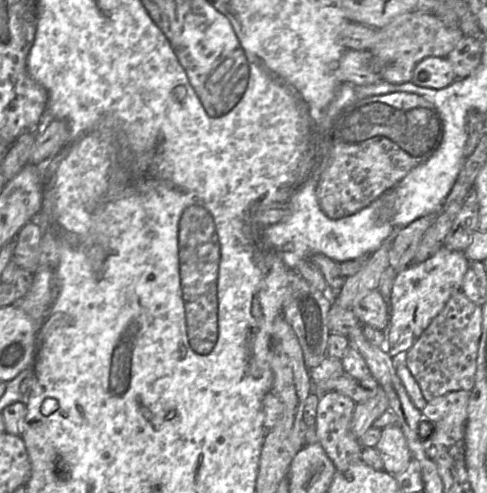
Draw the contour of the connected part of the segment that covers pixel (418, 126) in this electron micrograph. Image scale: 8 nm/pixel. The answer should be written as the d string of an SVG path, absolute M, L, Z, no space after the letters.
M414 93L370 96L345 107L318 134L318 156L312 173L317 176L316 196L321 210L331 219L340 219L367 207L413 168L427 161L437 150L442 134L442 120L434 104Z

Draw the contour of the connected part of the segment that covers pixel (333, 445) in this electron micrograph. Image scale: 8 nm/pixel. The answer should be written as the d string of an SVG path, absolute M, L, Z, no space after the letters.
M326 392L320 394L317 408L315 434L317 442L321 444L332 460L337 471L344 472L352 465L362 461L362 446L360 439L354 436L351 431L351 420L356 407L356 403L338 392Z

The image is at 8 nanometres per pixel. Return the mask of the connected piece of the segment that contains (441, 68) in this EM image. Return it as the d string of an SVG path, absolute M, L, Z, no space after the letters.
M428 57L417 64L411 82L417 86L442 89L457 79L447 57Z

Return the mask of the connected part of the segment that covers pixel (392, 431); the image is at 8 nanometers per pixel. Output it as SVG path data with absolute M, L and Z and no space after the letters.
M399 424L382 429L381 438L375 447L382 458L385 471L393 475L403 472L412 459Z

